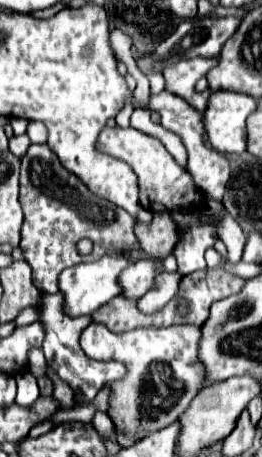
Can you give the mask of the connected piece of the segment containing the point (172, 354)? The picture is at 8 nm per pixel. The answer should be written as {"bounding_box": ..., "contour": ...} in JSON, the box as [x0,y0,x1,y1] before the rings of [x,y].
{"bounding_box":[81,323,203,441],"contour":[[[91,323],[81,333],[81,349],[85,351],[87,357],[95,357],[95,359],[103,359],[103,361],[117,359],[117,361],[123,361],[127,367],[127,373],[123,379],[109,381],[103,387],[103,389],[109,389],[107,413],[119,431],[135,437],[135,441],[141,441],[149,433],[171,425],[189,407],[191,399],[197,395],[197,391],[203,385],[203,369],[201,369],[201,363],[197,361],[199,337],[201,337],[201,331],[197,325],[173,325],[173,327],[165,327],[165,329],[141,327],[141,329],[133,329],[133,331],[125,331],[125,333],[113,333],[103,323]]]}

